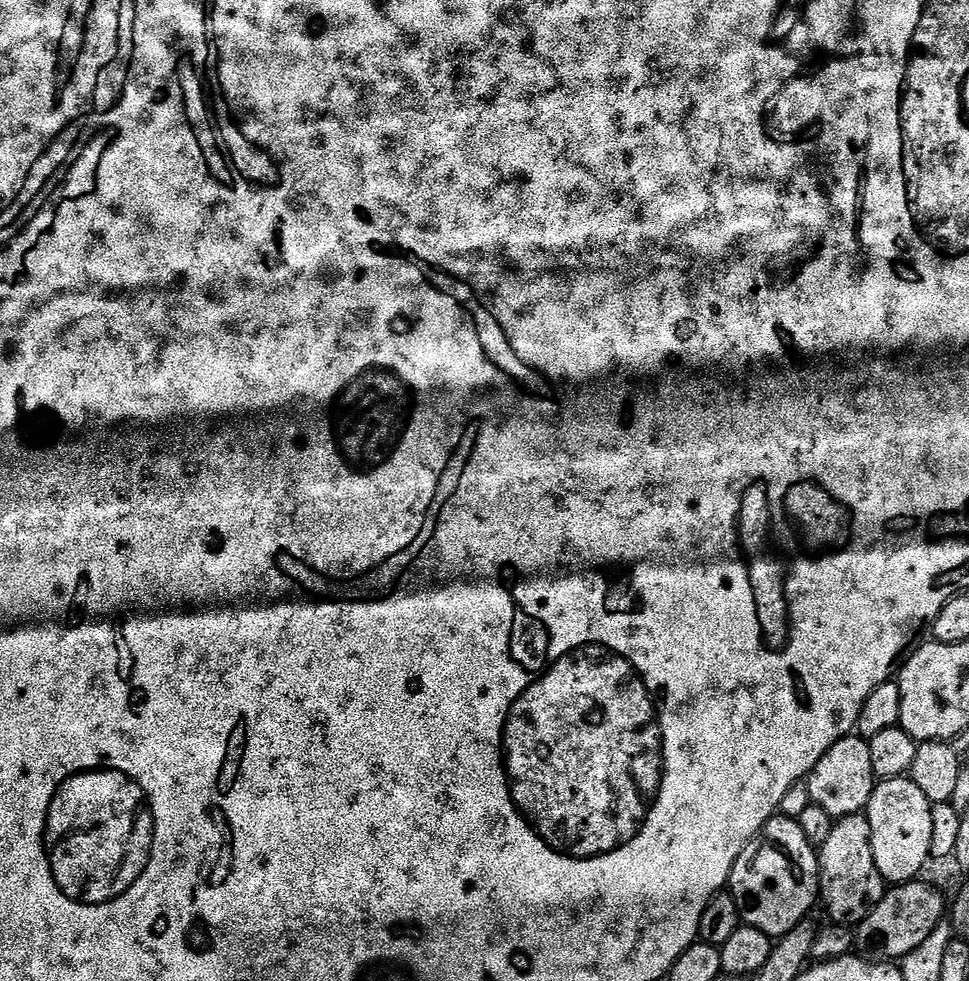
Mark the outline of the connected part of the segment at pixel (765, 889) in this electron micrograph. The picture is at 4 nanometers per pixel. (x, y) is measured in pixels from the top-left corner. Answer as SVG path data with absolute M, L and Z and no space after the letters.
M777 814L766 822L766 826L762 826L746 850L738 854L727 887L738 906L740 919L747 927L762 930L762 934L773 938L784 936L804 921L815 904L817 907L820 894L820 858L817 849L807 840L796 818Z

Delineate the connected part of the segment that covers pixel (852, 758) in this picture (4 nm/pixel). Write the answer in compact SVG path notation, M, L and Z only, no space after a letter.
M853 734L834 742L834 746L830 746L830 750L826 750L822 758L818 758L818 766L814 766L806 783L812 802L833 818L861 815L867 809L878 783L870 759L868 740L859 734Z

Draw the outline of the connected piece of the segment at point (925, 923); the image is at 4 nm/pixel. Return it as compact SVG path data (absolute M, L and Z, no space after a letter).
M917 878L909 884L897 884L889 887L884 893L882 902L874 906L870 915L855 925L854 948L859 955L873 962L900 962L926 942L926 938L934 932L940 920L946 916L946 896L932 884L923 884Z

